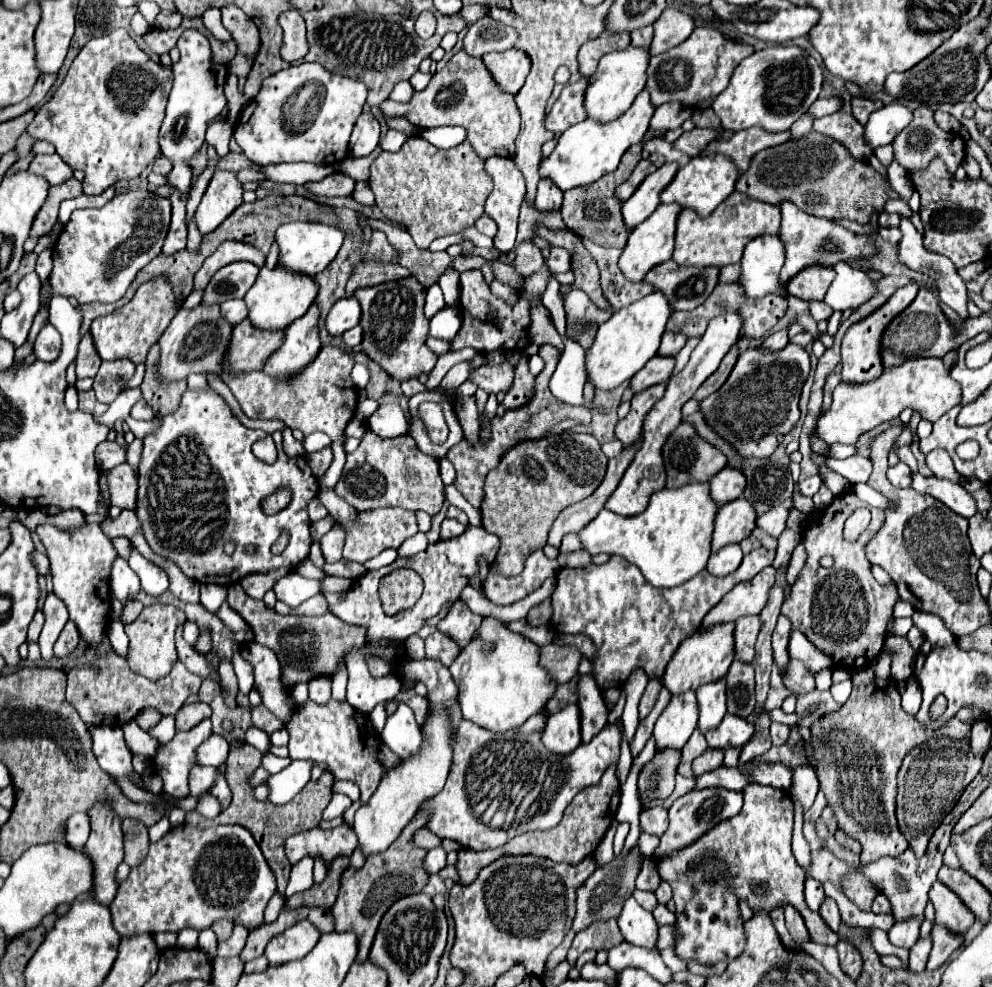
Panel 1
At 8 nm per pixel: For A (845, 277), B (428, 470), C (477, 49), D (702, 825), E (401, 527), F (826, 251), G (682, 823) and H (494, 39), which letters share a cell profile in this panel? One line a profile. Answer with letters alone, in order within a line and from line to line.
A
B
C H
D G
E
F

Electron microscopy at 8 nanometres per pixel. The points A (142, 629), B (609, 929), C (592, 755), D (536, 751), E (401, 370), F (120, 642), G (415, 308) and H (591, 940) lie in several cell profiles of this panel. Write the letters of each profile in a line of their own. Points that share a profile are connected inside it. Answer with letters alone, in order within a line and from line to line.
A
B H
C D
E G
F

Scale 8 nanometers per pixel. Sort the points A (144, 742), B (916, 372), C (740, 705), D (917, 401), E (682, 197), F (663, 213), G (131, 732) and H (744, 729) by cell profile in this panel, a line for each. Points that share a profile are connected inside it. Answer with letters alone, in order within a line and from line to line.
A G
B D
C
E
F
H

